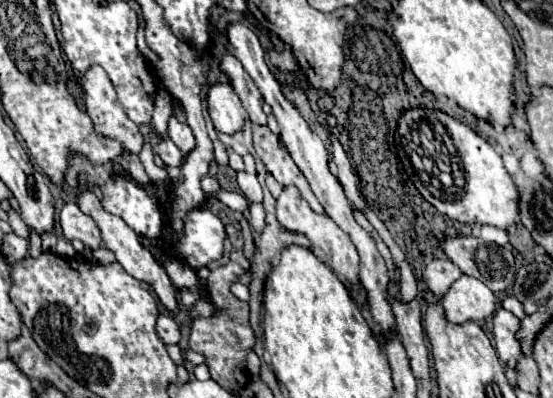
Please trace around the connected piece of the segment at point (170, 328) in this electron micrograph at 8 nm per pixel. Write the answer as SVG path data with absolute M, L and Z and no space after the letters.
M160 315L156 323L156 333L164 345L176 345L180 341L180 329L172 315Z

